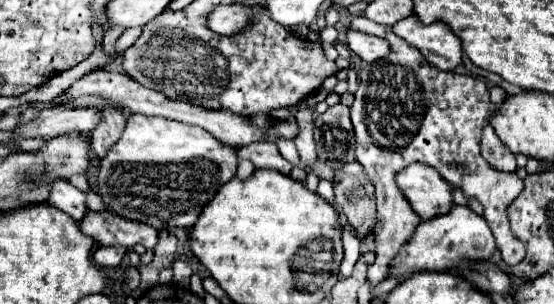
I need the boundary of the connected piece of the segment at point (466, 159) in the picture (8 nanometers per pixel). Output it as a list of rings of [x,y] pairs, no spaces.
[[[355,16],[351,28],[379,36],[387,40],[391,48],[389,56],[373,64],[361,64],[359,90],[355,92],[355,102],[351,106],[357,162],[373,180],[377,194],[377,226],[373,232],[377,258],[369,266],[367,276],[371,288],[387,278],[389,262],[401,250],[401,246],[405,246],[421,222],[395,182],[395,174],[413,162],[423,162],[437,168],[453,188],[463,190],[465,198],[479,200],[485,208],[483,218],[493,232],[503,262],[509,266],[519,264],[525,258],[525,246],[517,242],[515,234],[511,232],[507,206],[523,190],[523,180],[517,174],[493,170],[479,152],[481,132],[491,114],[487,86],[471,76],[433,70],[433,66],[421,58],[421,52],[413,50],[405,40],[397,38],[389,26],[371,22],[365,16]]]

